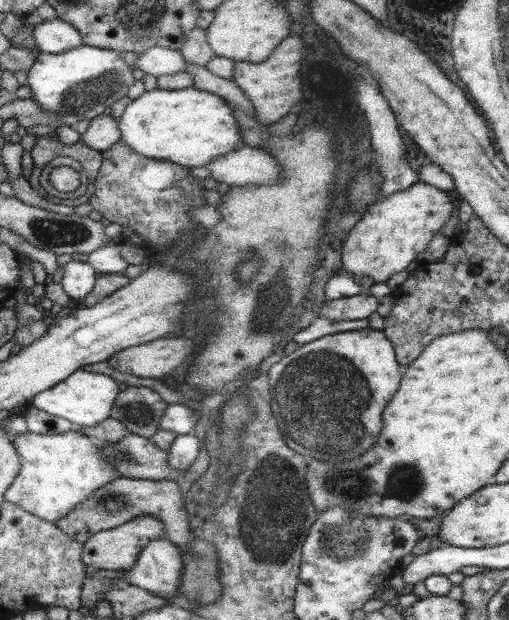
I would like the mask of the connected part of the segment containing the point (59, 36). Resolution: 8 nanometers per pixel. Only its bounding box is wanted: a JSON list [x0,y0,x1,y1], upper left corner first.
[32,17,82,54]

